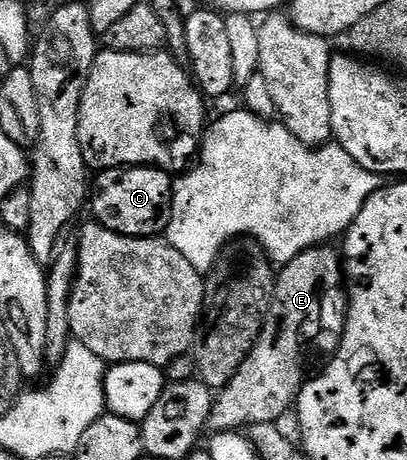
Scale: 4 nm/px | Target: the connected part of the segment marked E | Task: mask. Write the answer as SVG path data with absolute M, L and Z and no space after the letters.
M323 245L320 247L310 247L307 251L302 251L300 257L296 257L292 261L288 261L277 272L276 282L274 284L274 299L270 303L270 308L266 314L266 320L264 325L260 329L260 337L254 343L254 347L248 353L248 357L244 361L244 365L240 365L240 369L236 369L236 377L232 377L232 381L228 381L226 387L221 388L214 395L214 403L210 407L210 416L206 422L207 428L214 433L234 433L239 429L249 429L252 425L264 425L265 423L278 423L281 420L281 415L286 410L295 406L299 393L302 391L302 384L306 382L308 378L308 372L306 372L306 358L309 357L313 351L323 351L326 357L329 357L338 350L340 341L342 340L342 334L346 328L346 308L348 306L348 291L344 286L344 260L337 250L333 251L333 246Z

